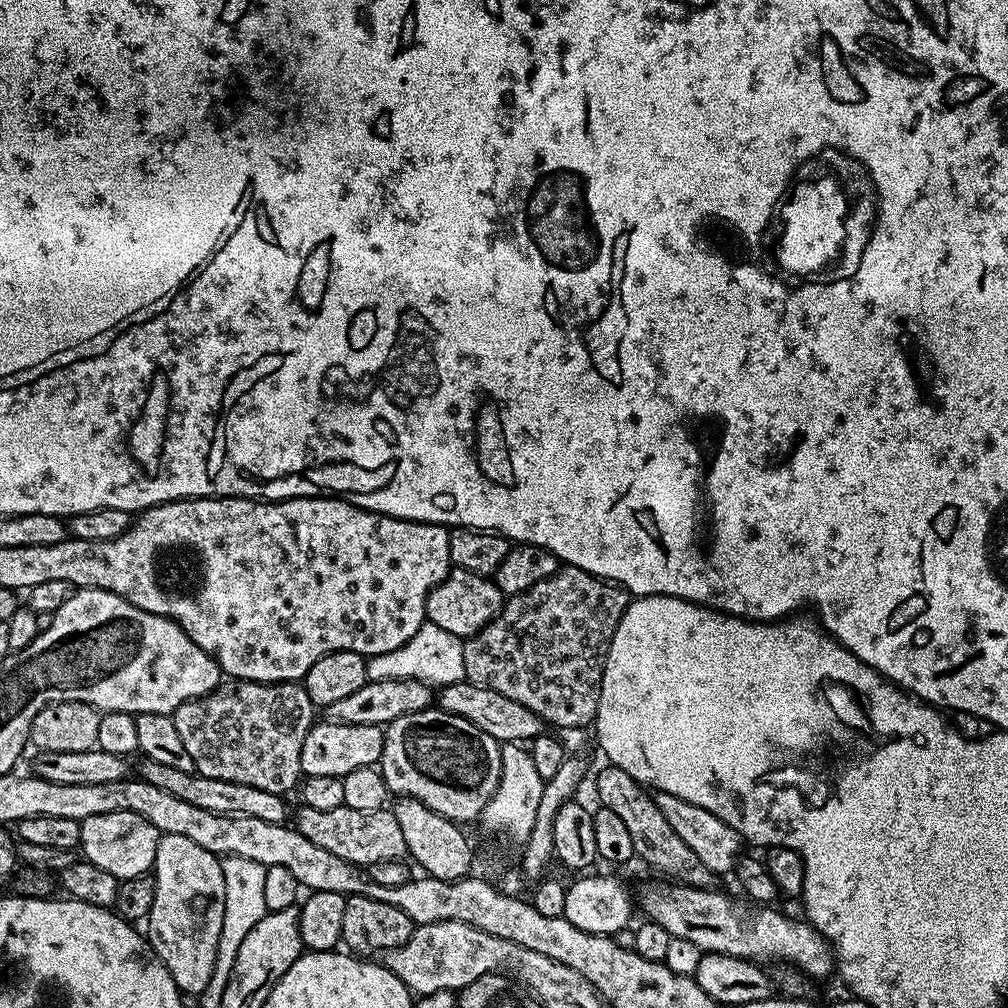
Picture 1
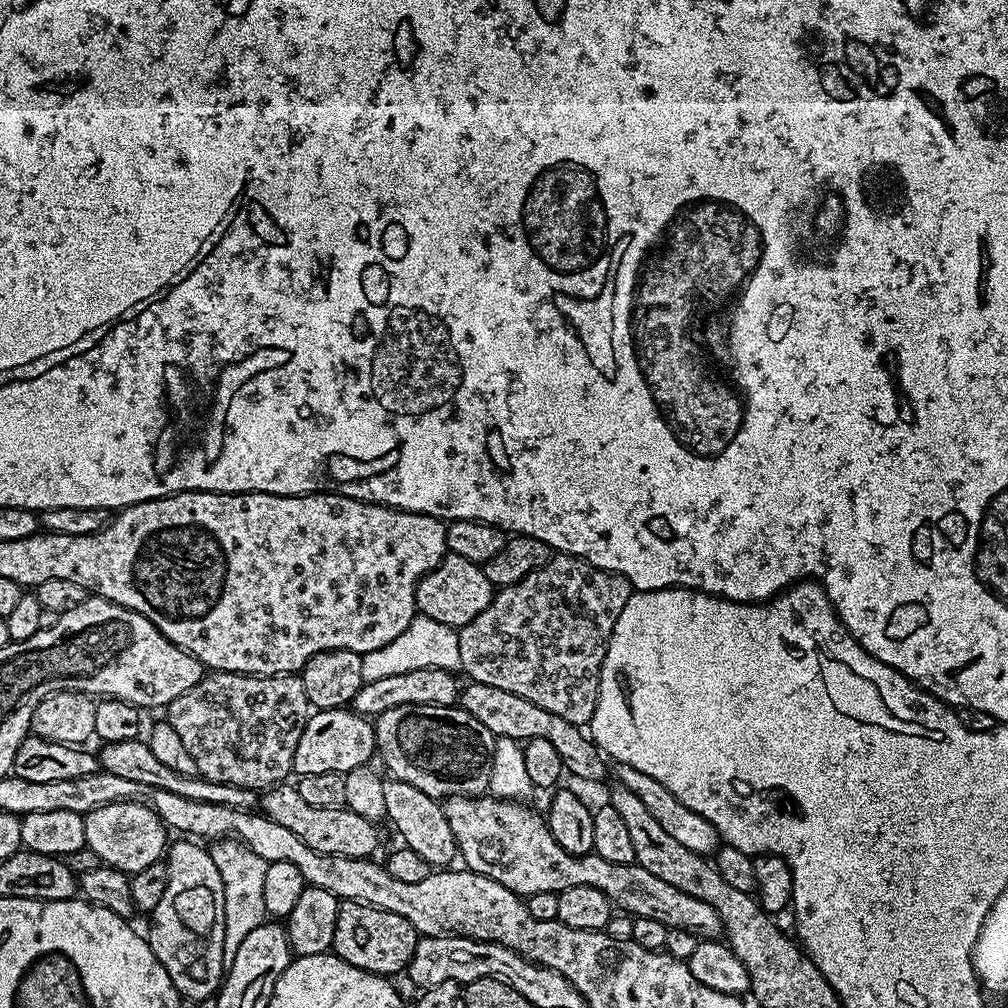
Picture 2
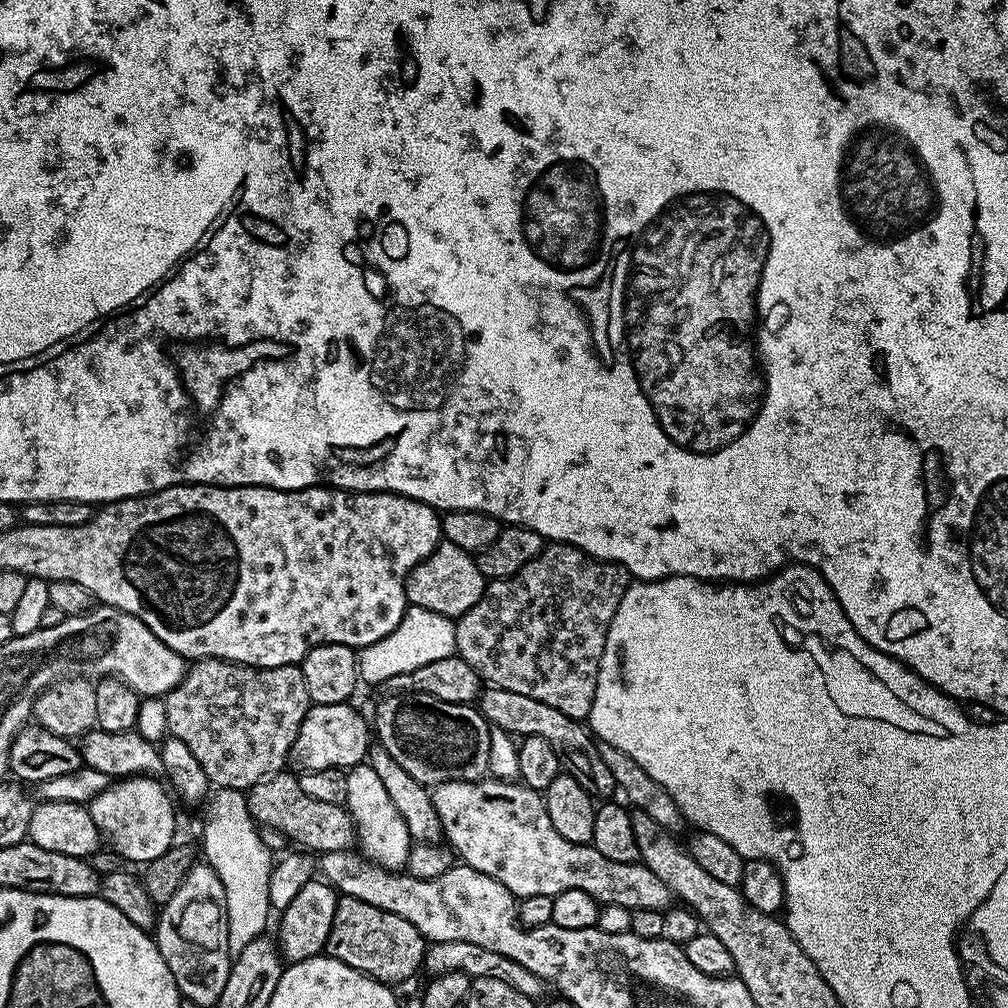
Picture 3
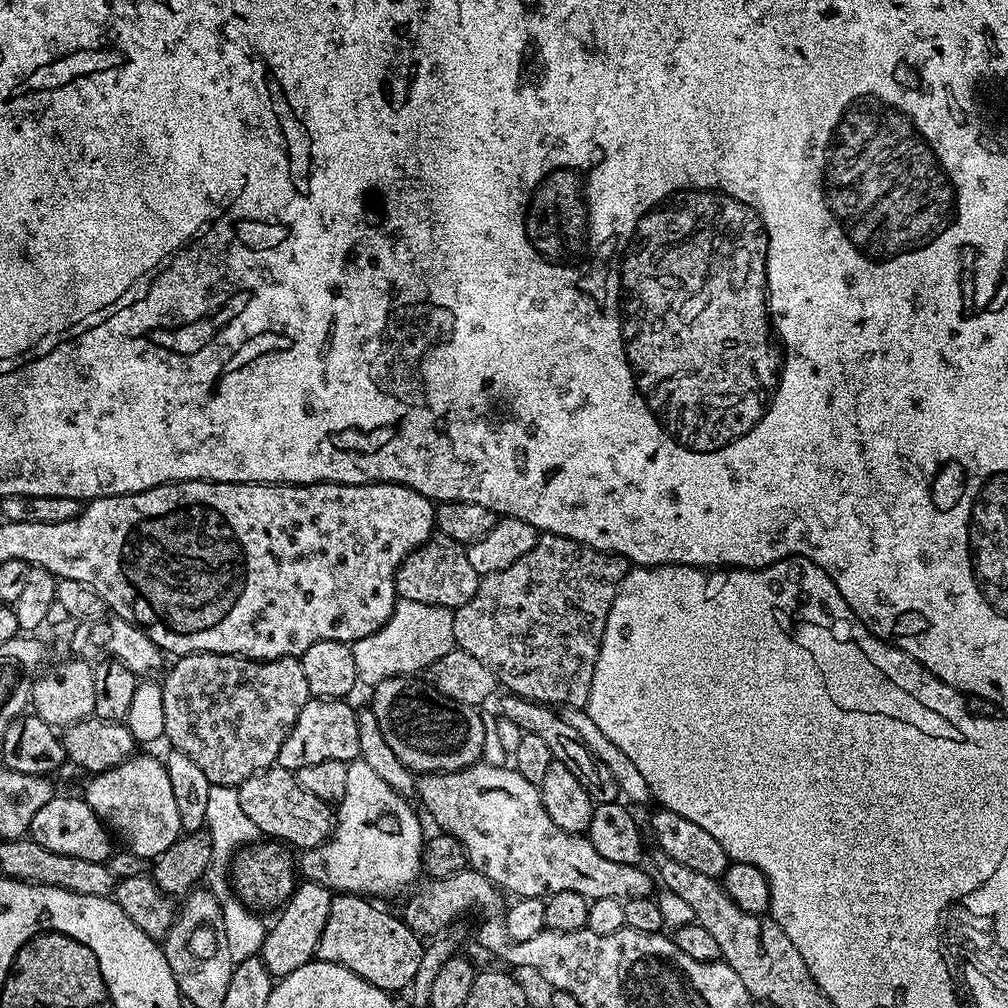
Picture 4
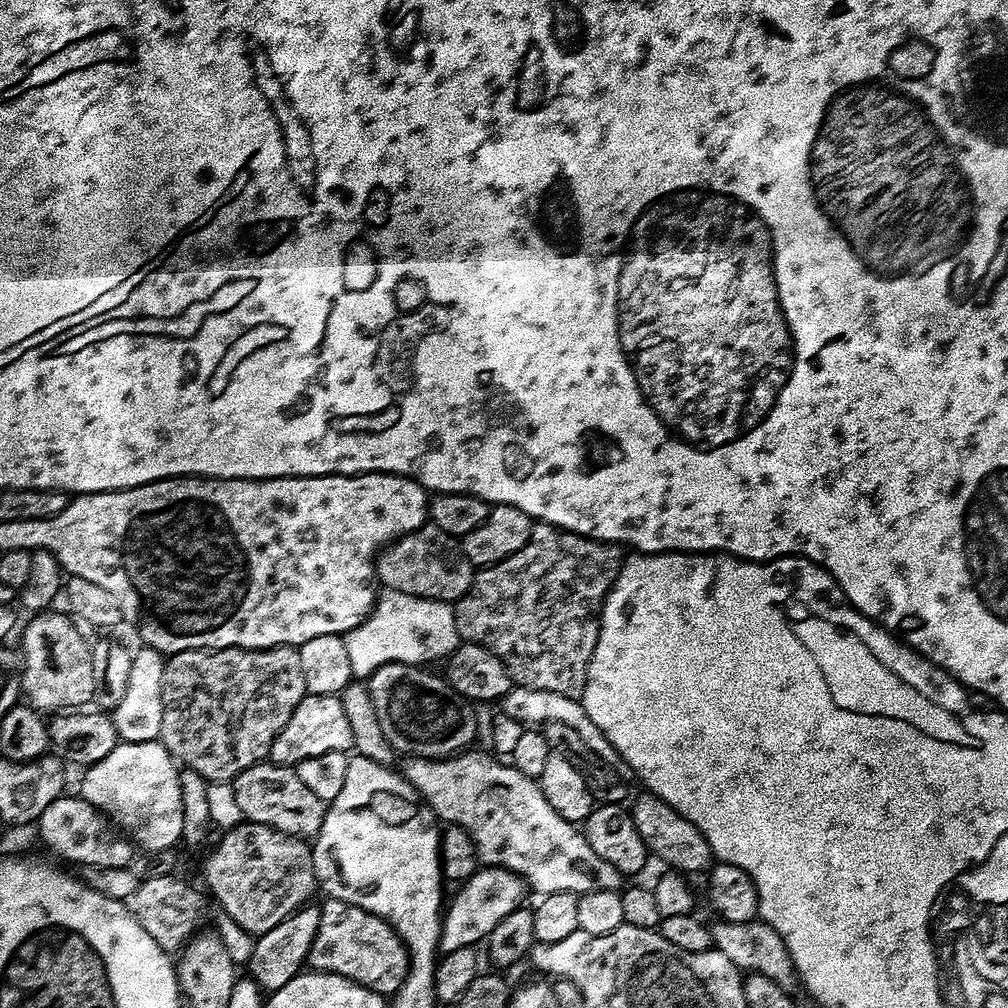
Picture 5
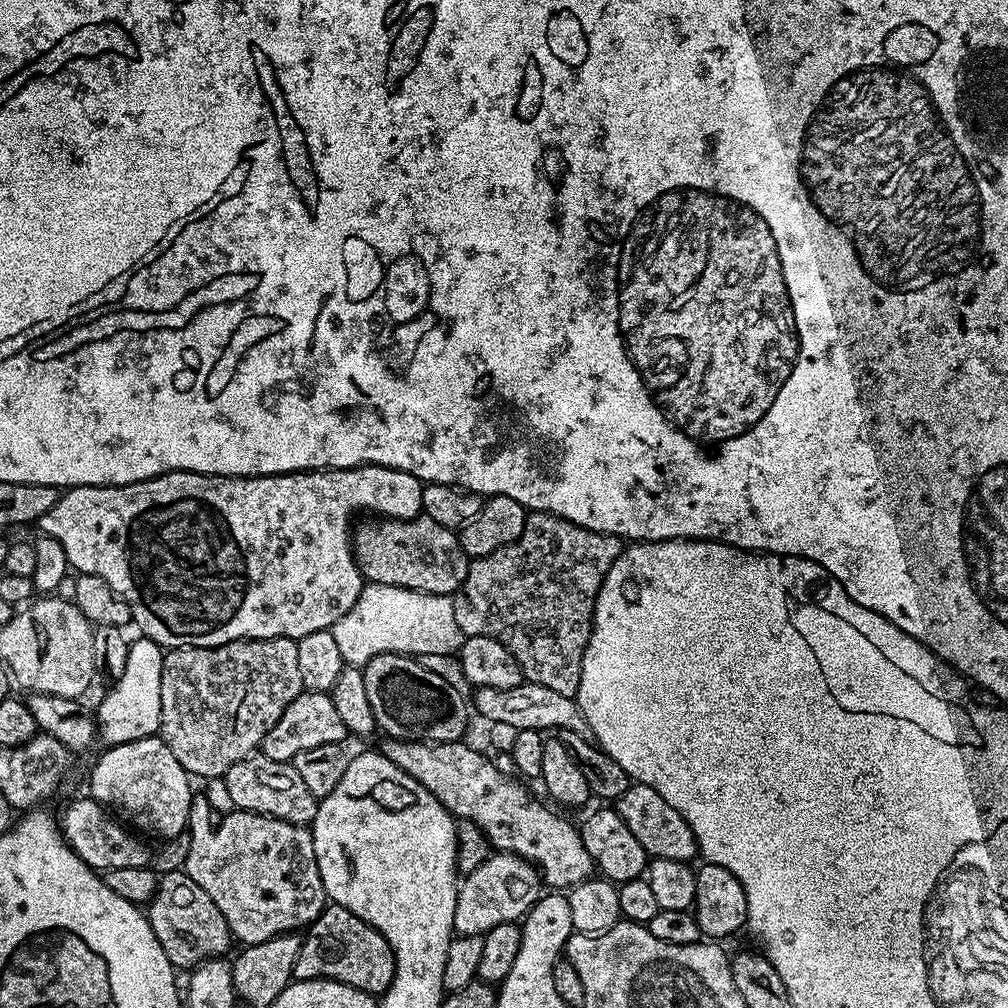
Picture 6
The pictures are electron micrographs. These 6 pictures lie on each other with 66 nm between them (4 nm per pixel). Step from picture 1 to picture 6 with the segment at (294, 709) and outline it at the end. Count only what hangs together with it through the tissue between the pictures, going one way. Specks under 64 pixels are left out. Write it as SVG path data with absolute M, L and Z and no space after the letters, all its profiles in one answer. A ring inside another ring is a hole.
M285 636L265 640L235 640L226 642L217 648L170 648L165 651L162 662L162 710L160 711L158 735L166 742L166 746L170 746L170 754L174 754L174 758L178 758L181 766L188 771L189 777L204 776L205 781L222 778L226 774L226 770L230 770L230 766L234 766L234 762L242 762L259 749L270 726L274 726L274 722L278 722L278 718L282 718L282 710L286 710L286 706L290 706L290 702L294 702L294 698L298 698L303 691L305 691L305 687L302 682L302 674L298 670L298 646L295 640Z

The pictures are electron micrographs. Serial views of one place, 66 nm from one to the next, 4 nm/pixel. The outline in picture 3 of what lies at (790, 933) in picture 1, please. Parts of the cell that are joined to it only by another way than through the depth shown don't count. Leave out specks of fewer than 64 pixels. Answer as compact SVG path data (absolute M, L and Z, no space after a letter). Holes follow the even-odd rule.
M485 778L482 780L455 780L454 782L442 782L431 789L431 794L432 801L434 802L434 810L438 810L438 818L442 822L444 840L450 845L453 853L455 853L463 863L470 865L474 870L478 870L482 874L490 874L490 878L502 882L502 886L506 886L506 890L510 890L513 896L517 898L533 896L534 894L546 894L547 896L554 897L558 894L562 894L562 890L582 890L586 894L593 896L596 903L601 906L613 904L614 906L624 907L629 910L658 910L659 912L664 912L673 907L674 897L672 891L666 886L666 882L662 882L657 878L654 874L654 870L650 870L639 862L635 864L631 864L630 862L610 862L610 858L598 854L598 850L593 848L591 844L566 842L566 838L562 838L562 834L558 834L558 830L554 830L554 826L550 826L550 814L546 814L543 795L517 782L515 779L500 780Z

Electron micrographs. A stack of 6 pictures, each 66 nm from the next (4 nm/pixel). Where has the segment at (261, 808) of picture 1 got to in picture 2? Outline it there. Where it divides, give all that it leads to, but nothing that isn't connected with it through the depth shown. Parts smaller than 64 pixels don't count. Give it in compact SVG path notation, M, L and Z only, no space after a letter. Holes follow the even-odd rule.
M137 738L126 742L104 744L98 752L100 767L118 778L127 778L129 782L142 782L142 786L154 786L158 790L170 790L170 794L182 794L182 798L194 798L194 802L214 802L218 806L230 806L241 810L252 810L257 807L258 796L251 788L239 788L222 782L210 782L203 776L187 776L177 768L165 766L150 750L147 739Z

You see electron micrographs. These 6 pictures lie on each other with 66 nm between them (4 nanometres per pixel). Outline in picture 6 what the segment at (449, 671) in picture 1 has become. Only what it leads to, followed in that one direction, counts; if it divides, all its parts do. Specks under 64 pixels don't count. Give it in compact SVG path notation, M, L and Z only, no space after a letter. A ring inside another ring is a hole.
M365 583L360 591L358 602L342 619L333 624L330 631L334 634L334 642L338 642L338 650L342 650L345 665L363 666L378 654L401 652L404 656L428 658L424 656L448 656L459 653L465 641L462 630L458 630L458 622L454 619L452 596L439 596L429 592L415 592L409 588L386 586L385 584Z

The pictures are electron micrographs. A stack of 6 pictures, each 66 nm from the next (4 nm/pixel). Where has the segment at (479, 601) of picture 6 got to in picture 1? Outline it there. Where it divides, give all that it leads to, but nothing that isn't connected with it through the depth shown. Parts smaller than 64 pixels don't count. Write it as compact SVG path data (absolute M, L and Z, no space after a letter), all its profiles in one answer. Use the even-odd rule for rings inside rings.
M560 566L550 578L542 578L530 590L507 597L500 613L478 634L464 640L464 679L470 684L486 686L522 702L534 710L545 725L556 728L584 728L593 723L600 701L604 663L614 638L614 630L628 609L629 593L615 582L605 582L586 570Z

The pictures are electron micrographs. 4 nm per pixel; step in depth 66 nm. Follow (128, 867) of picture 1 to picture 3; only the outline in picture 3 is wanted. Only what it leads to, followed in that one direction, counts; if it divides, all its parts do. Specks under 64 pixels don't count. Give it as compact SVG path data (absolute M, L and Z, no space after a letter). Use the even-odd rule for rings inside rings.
M150 776L120 778L109 783L108 788L86 806L107 847L121 855L125 862L132 863L133 860L137 866L149 864L154 858L162 858L177 839L173 797L169 789L160 783L159 779Z

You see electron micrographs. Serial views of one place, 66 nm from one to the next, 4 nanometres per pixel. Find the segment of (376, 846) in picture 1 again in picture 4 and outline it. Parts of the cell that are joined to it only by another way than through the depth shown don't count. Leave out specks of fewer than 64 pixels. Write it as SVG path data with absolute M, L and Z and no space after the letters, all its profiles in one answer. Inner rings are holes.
M263 768L238 786L242 811L254 822L257 833L276 842L283 842L296 850L318 847L331 837L334 831L334 812L322 798L314 798L310 790L302 790L295 775L285 768Z

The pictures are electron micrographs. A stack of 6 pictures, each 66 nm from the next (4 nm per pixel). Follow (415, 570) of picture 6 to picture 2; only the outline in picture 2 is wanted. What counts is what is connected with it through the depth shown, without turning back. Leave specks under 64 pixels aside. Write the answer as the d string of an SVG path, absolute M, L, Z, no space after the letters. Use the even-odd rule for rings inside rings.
M448 552L442 558L442 562L434 570L430 570L418 582L416 587L416 611L421 616L429 616L434 618L434 622L442 622L446 626L454 629L465 628L470 622L474 622L474 618L478 618L478 614L482 614L482 610L486 610L486 606L490 606L494 589L490 578L486 578L483 567L474 562L469 562L467 558L460 558L458 554Z

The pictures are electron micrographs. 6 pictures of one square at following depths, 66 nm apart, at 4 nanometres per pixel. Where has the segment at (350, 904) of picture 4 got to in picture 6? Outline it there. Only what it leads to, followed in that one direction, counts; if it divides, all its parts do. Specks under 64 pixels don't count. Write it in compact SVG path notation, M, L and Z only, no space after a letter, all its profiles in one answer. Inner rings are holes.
M329 903L313 924L308 925L303 933L298 958L294 962L292 971L293 981L298 980L337 980L351 988L357 988L370 996L379 997L390 986L390 982L396 977L396 963L394 954L390 950L390 942L374 926L362 922L350 910L346 910L341 904Z

